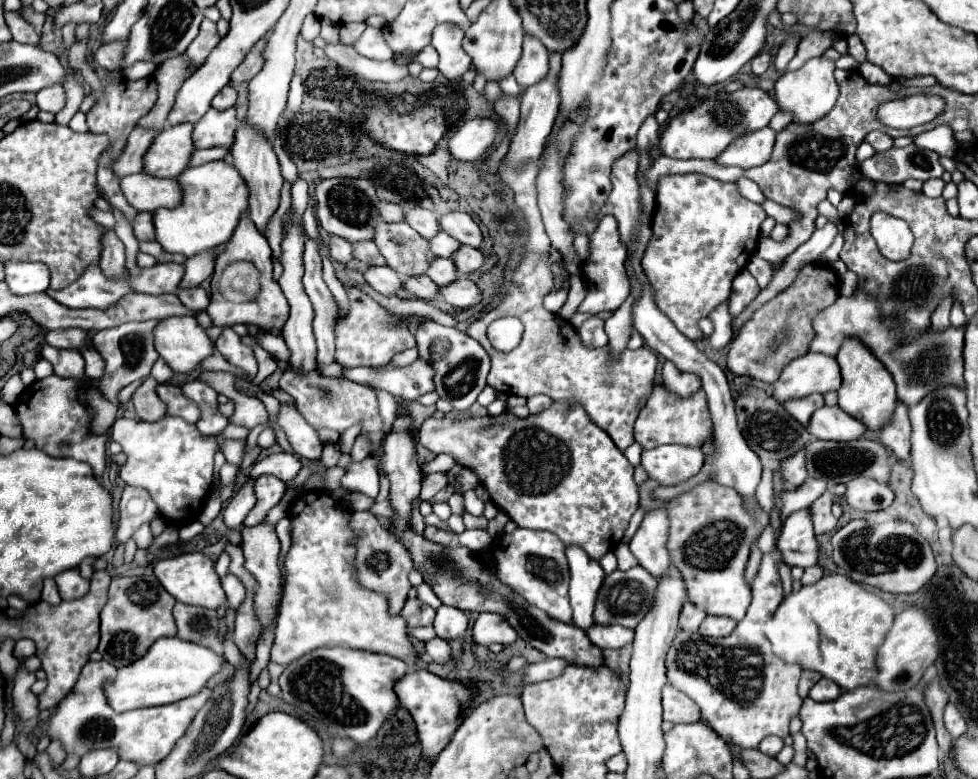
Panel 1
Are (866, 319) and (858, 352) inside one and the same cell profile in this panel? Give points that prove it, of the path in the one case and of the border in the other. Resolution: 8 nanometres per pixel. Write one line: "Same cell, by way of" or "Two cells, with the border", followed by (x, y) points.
Two cells, with the border (835, 357), (838, 347), (841, 347), (845, 336), (860, 338), (861, 342), (864, 342), (871, 349), (871, 352), (891, 373), (896, 384), (896, 392)

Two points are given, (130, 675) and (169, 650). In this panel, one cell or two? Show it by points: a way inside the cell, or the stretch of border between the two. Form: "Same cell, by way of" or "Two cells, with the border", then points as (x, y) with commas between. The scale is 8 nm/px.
Same cell, by way of (155, 675)

